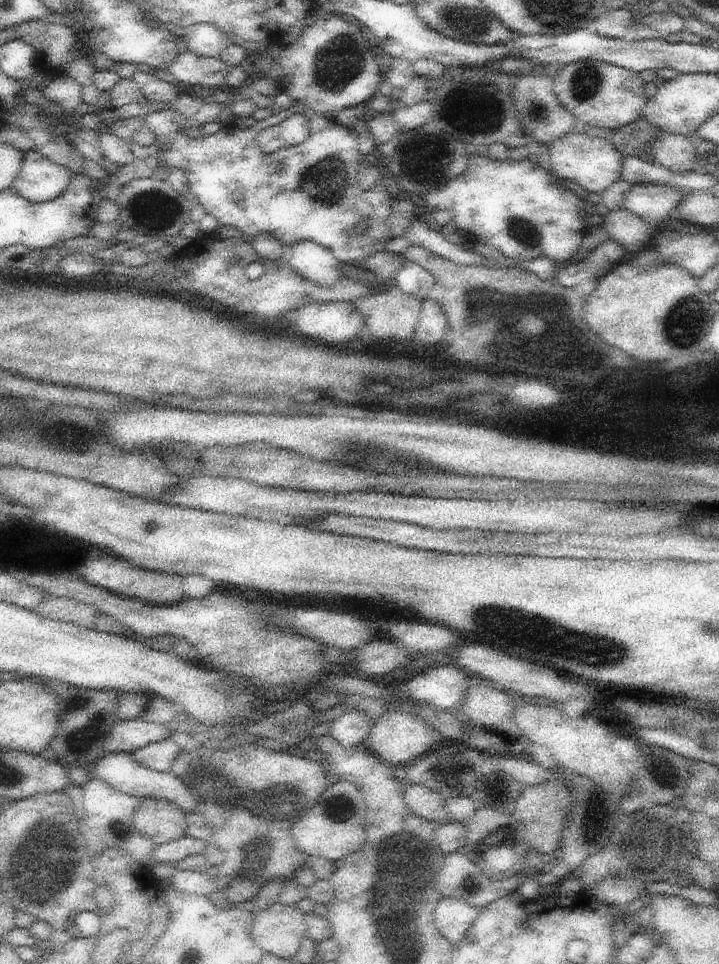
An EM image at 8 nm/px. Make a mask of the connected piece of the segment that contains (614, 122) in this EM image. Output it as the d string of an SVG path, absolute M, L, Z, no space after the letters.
M577 60L553 76L553 92L561 106L575 116L577 122L585 122L595 128L609 128L611 132L633 124L643 116L643 108L647 104L647 96L643 94L643 80L639 72L625 70L613 64L605 64L599 60Z

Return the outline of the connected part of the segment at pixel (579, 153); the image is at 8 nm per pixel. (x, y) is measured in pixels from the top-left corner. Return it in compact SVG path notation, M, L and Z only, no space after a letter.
M567 134L559 140L555 140L551 146L547 146L547 154L551 156L551 166L553 174L563 180L573 180L587 192L597 192L601 194L605 188L621 180L621 166L623 166L623 156L619 150L611 144L609 138L593 138L587 134Z

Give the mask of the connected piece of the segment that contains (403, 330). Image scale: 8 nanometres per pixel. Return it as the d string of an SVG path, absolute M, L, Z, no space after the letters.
M399 286L371 294L353 304L365 318L365 326L379 340L413 340L423 300L405 294Z

